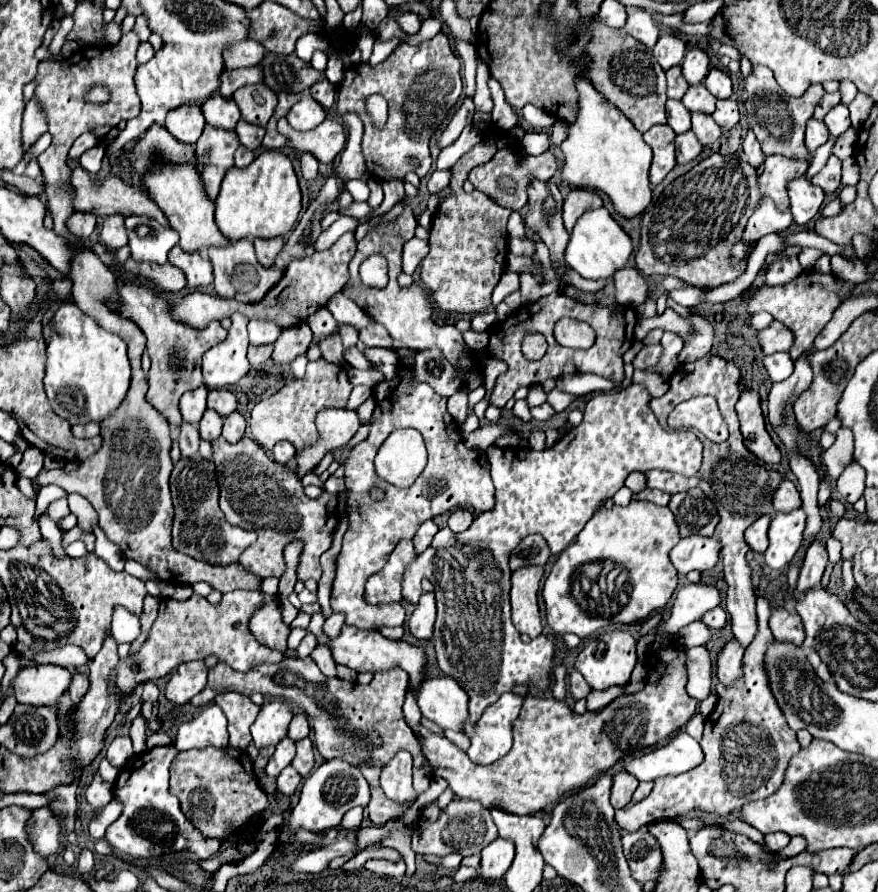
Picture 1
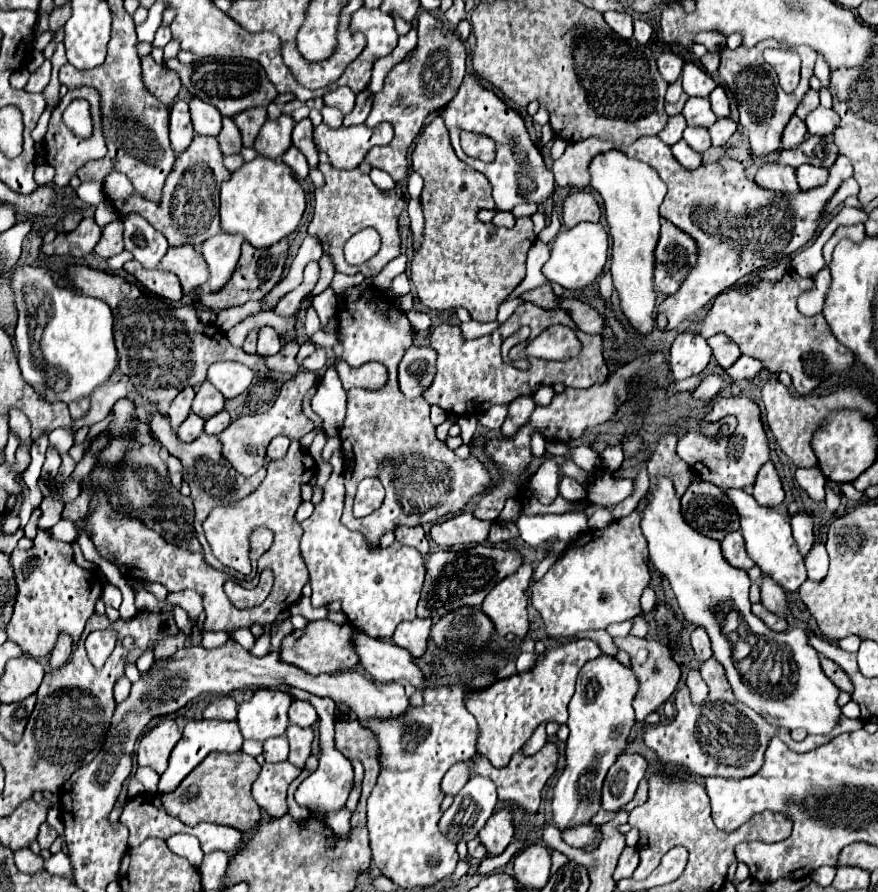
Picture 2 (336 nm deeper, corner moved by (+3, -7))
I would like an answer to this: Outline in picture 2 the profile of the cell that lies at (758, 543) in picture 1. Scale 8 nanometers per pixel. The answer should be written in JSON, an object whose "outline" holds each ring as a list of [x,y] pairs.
{"outline":[[[731,532],[729,536],[725,536],[721,542],[721,548],[731,566],[741,568],[741,570],[749,570],[755,566],[755,562],[749,558],[749,554],[745,550],[745,540],[743,540],[741,532]]]}

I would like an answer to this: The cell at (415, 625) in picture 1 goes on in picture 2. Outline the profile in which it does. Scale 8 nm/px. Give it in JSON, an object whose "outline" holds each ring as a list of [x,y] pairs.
{"outline":[[[415,618],[411,622],[401,622],[393,636],[393,642],[401,648],[407,648],[411,656],[421,656],[427,648],[431,620],[429,618]]]}

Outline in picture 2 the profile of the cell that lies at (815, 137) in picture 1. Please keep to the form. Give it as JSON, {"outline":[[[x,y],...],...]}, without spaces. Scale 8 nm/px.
{"outline":[[[793,116],[783,132],[783,140],[781,140],[781,146],[783,148],[795,148],[797,144],[803,144],[805,142],[805,136],[807,136],[807,126],[803,120],[799,120],[797,116]]]}

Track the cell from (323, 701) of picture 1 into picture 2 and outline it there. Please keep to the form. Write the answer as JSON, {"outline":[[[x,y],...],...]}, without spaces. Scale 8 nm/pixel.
{"outline":[[[335,720],[335,748],[339,752],[343,752],[349,760],[359,760],[365,768],[361,798],[359,798],[357,810],[353,812],[353,818],[351,818],[353,828],[363,828],[367,824],[365,802],[381,772],[381,750],[379,750],[377,736],[373,736],[373,732],[369,728],[365,728],[359,720],[351,720],[351,722]]]}

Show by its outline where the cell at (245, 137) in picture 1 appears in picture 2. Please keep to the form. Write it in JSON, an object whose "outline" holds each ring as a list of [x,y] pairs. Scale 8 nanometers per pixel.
{"outline":[[[223,118],[223,130],[221,130],[217,140],[219,140],[223,154],[239,154],[239,150],[243,148],[241,130],[233,122],[233,118]]]}

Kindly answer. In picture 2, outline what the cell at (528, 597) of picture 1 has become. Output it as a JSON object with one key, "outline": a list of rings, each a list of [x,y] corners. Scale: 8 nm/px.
{"outline":[[[523,564],[515,574],[501,580],[483,600],[481,610],[493,620],[497,634],[515,634],[525,638],[529,630],[527,622],[527,588],[531,582],[533,570],[529,564]]]}

